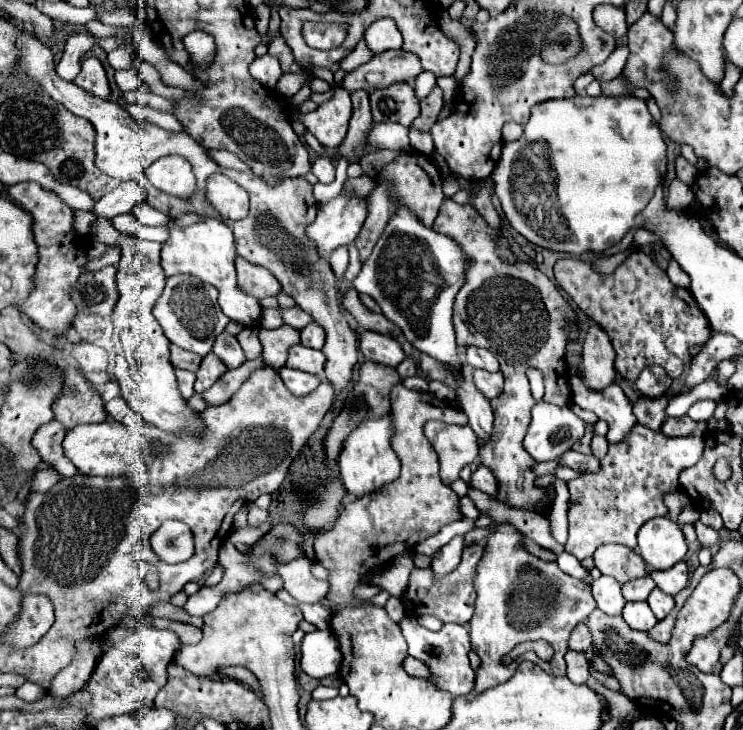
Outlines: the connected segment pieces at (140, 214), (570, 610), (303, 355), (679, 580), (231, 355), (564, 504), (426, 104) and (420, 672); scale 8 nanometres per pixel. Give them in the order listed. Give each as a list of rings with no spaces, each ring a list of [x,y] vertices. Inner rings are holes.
[[[141,201],[135,209],[133,209],[133,215],[141,221],[141,223],[145,223],[145,225],[167,225],[167,215],[163,215],[161,211],[157,211],[157,209],[153,209],[153,207],[149,207],[147,205],[147,201]]]
[[[495,523],[495,533],[489,535],[487,539],[487,553],[479,561],[477,575],[475,575],[475,589],[477,589],[477,601],[475,601],[475,615],[469,621],[469,631],[471,631],[471,645],[475,653],[481,657],[481,665],[475,673],[475,691],[483,693],[485,689],[491,689],[499,685],[501,681],[509,681],[515,673],[513,665],[503,663],[503,657],[519,643],[523,641],[537,641],[545,639],[551,643],[555,649],[555,655],[547,663],[539,663],[547,673],[553,675],[565,675],[565,659],[563,655],[567,653],[567,639],[573,631],[573,627],[581,621],[587,619],[587,615],[595,609],[595,599],[591,597],[591,587],[585,585],[581,579],[573,579],[565,575],[557,563],[545,563],[525,551],[521,545],[521,533],[515,531],[513,525],[509,523]]]
[[[295,345],[289,349],[287,367],[301,369],[313,375],[323,375],[323,365],[325,365],[325,355],[317,349],[309,349],[303,345]]]
[[[679,561],[677,565],[673,565],[671,569],[665,569],[665,571],[651,571],[649,575],[655,581],[655,585],[667,595],[677,595],[689,581],[687,565],[683,561]]]
[[[221,333],[217,339],[215,339],[215,345],[213,345],[213,353],[229,367],[239,367],[243,361],[245,361],[245,355],[241,351],[241,345],[237,341],[235,335],[229,335],[229,333]]]
[[[556,479],[554,482],[556,490],[556,498],[552,502],[552,506],[546,514],[546,518],[551,525],[551,532],[556,541],[560,544],[565,544],[568,539],[568,501],[570,499],[567,482],[561,479]]]
[[[435,85],[435,87],[431,89],[431,93],[429,93],[425,99],[421,99],[419,105],[421,105],[421,113],[419,113],[419,117],[413,121],[411,127],[419,129],[419,131],[429,131],[431,125],[437,121],[439,111],[441,111],[441,107],[443,107],[443,93],[441,93],[441,89]]]
[[[407,657],[407,659],[403,661],[403,669],[405,669],[407,675],[411,675],[411,677],[427,677],[427,675],[429,675],[425,663],[421,663],[419,659],[413,659],[413,657]]]

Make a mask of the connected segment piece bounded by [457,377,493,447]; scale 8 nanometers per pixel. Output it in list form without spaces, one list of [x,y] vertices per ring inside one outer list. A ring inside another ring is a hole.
[[[465,377],[459,379],[457,397],[459,397],[461,405],[463,405],[463,411],[465,411],[467,419],[469,419],[469,427],[477,435],[477,445],[481,447],[491,437],[491,431],[493,431],[491,405],[489,405],[487,397],[481,391],[477,391],[473,381],[465,379]]]

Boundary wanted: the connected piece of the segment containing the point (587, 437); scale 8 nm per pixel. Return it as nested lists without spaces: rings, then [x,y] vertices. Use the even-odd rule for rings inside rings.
[[[587,425],[585,427],[585,433],[575,445],[573,445],[573,451],[579,451],[579,453],[585,453],[589,455],[591,453],[590,443],[593,438],[593,425]]]

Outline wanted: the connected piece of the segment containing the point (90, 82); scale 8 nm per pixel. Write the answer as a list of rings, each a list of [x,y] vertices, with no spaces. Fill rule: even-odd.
[[[89,57],[89,59],[85,59],[81,63],[81,71],[73,79],[73,83],[79,85],[79,87],[83,87],[85,91],[93,93],[95,97],[101,97],[101,99],[107,99],[109,93],[111,93],[105,69],[103,69],[101,61],[95,59],[95,57]]]

